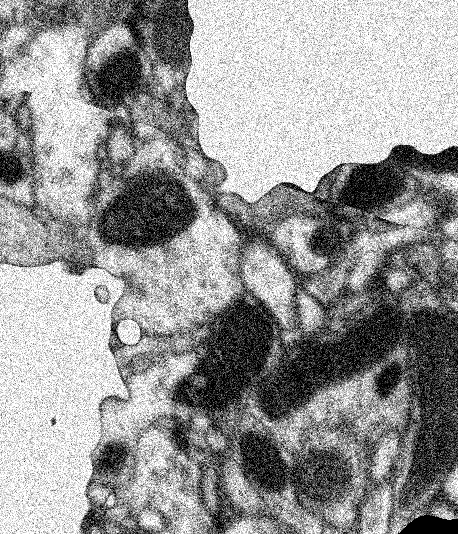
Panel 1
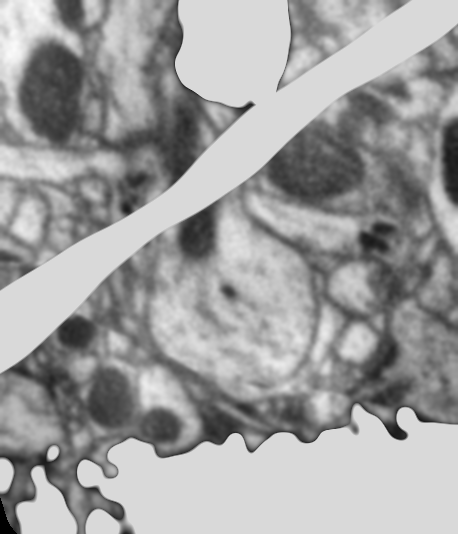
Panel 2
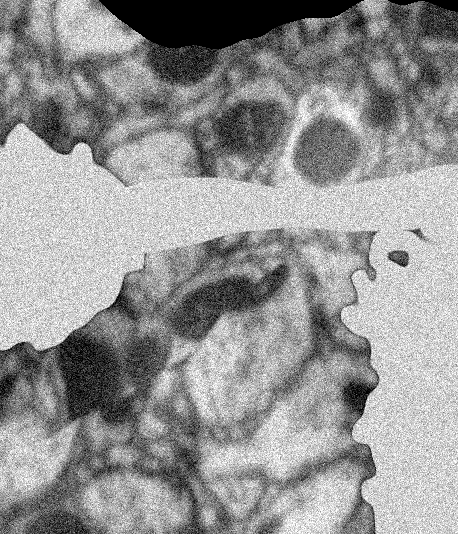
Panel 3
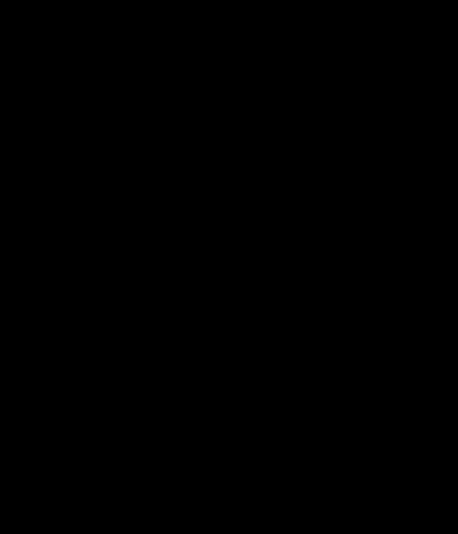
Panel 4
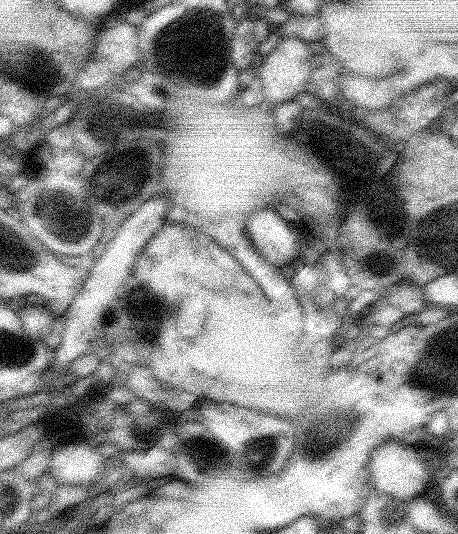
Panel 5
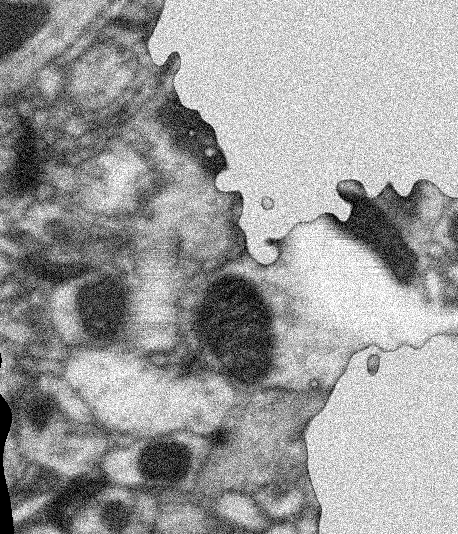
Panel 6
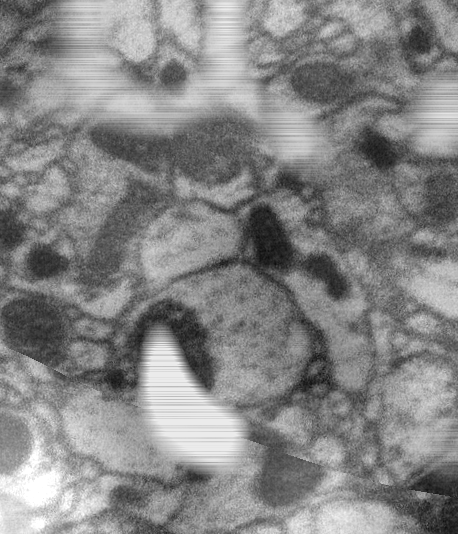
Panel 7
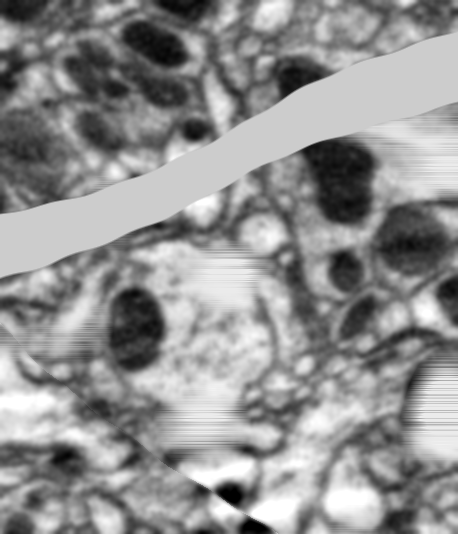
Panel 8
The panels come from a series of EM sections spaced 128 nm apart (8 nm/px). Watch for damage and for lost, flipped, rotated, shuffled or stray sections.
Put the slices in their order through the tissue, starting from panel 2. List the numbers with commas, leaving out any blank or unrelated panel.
2, 5, 8, 1, 6, 7, 3

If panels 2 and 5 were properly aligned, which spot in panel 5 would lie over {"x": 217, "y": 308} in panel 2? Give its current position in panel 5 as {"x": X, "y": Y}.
{"x": 188, "y": 330}

